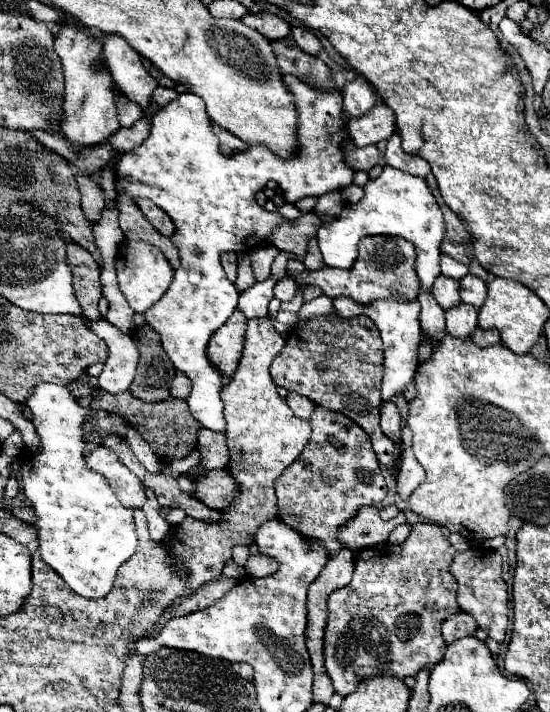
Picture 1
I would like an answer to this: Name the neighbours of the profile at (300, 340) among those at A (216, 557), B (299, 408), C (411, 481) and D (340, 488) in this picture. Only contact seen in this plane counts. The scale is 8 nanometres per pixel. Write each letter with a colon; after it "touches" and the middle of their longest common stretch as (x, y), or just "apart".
A: touches (273, 361)
B: touches (303, 395)
C: touches (401, 462)
D: touches (357, 424)

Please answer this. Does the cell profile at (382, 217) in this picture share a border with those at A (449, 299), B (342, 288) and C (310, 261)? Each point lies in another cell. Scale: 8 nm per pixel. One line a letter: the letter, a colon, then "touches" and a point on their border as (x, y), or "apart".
A: touches (434, 280)
B: touches (383, 235)
C: touches (320, 251)

